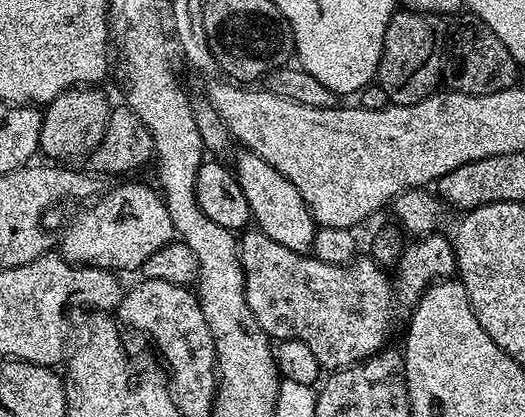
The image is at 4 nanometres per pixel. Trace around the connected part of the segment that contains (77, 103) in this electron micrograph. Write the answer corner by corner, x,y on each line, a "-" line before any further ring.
77,87
62,91
43,110
39,152
45,153
48,156
45,158
56,163
80,163
76,161
83,157
84,160
91,158
92,152
102,143
102,135
106,135
113,108
113,102
108,102
107,95
100,87

